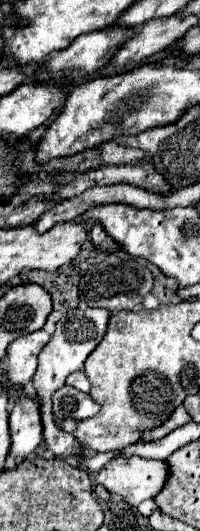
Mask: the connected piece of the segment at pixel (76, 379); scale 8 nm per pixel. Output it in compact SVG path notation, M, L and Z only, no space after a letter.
M81 370L79 372L73 372L71 376L67 376L67 384L69 386L75 386L81 392L89 392L89 380L87 380L87 376Z

